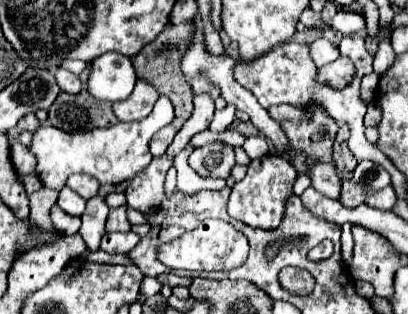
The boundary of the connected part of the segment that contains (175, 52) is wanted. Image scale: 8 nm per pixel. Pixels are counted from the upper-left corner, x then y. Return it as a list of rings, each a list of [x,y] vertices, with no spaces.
[[[173,27],[173,29],[165,29],[155,41],[151,41],[149,45],[145,45],[145,49],[141,49],[141,53],[135,55],[133,61],[133,67],[135,67],[135,73],[139,79],[145,79],[149,81],[157,91],[159,95],[167,95],[175,107],[175,119],[171,125],[167,125],[165,129],[158,131],[151,139],[149,147],[151,147],[151,153],[157,157],[161,153],[165,153],[167,145],[171,144],[175,133],[181,129],[181,125],[191,117],[193,113],[193,91],[191,91],[191,85],[189,81],[183,77],[181,69],[179,69],[179,59],[181,59],[181,49],[185,49],[189,43],[189,33],[179,29],[179,27]]]

